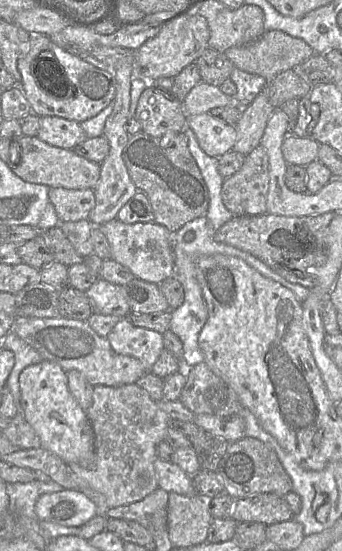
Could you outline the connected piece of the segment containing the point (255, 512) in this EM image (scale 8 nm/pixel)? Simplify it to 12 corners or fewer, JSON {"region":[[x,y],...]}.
{"region":[[274,493],[235,500],[231,517],[266,526],[295,516]]}

